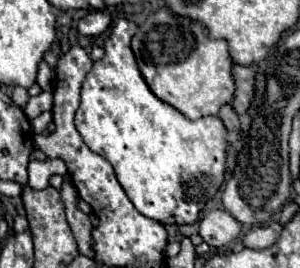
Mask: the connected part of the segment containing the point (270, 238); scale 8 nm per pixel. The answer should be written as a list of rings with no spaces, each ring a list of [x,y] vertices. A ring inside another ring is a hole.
[[[272,222],[270,226],[250,228],[250,232],[242,238],[242,242],[244,242],[246,248],[268,248],[276,242],[280,232],[282,232],[280,222]]]

